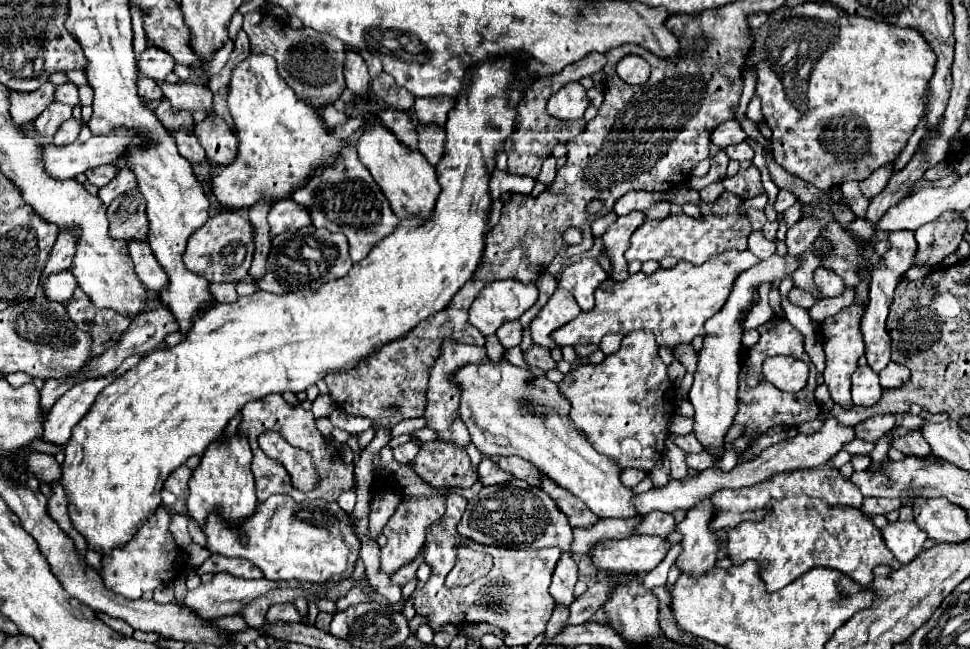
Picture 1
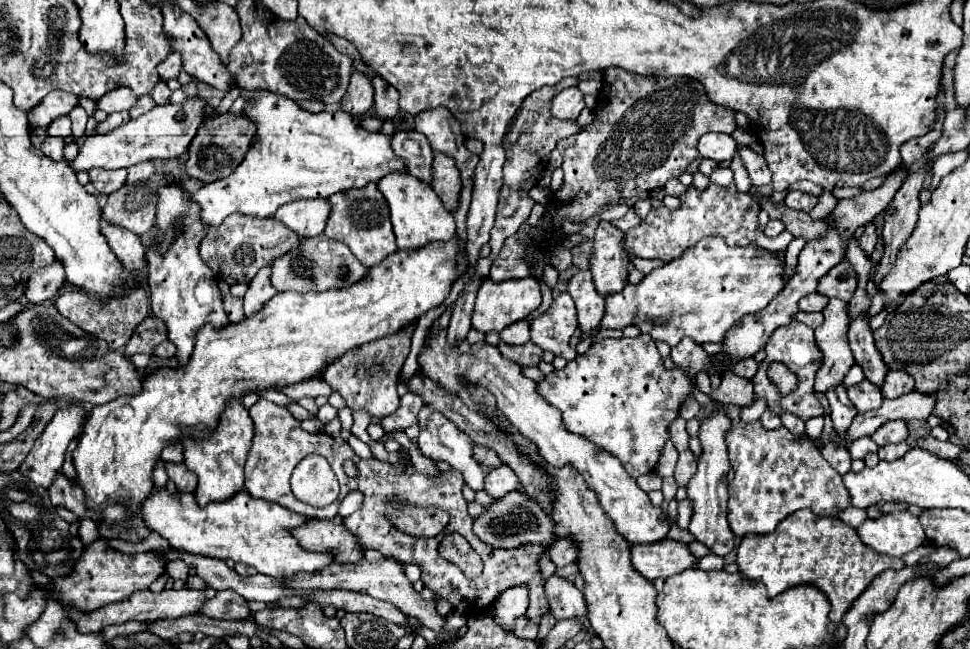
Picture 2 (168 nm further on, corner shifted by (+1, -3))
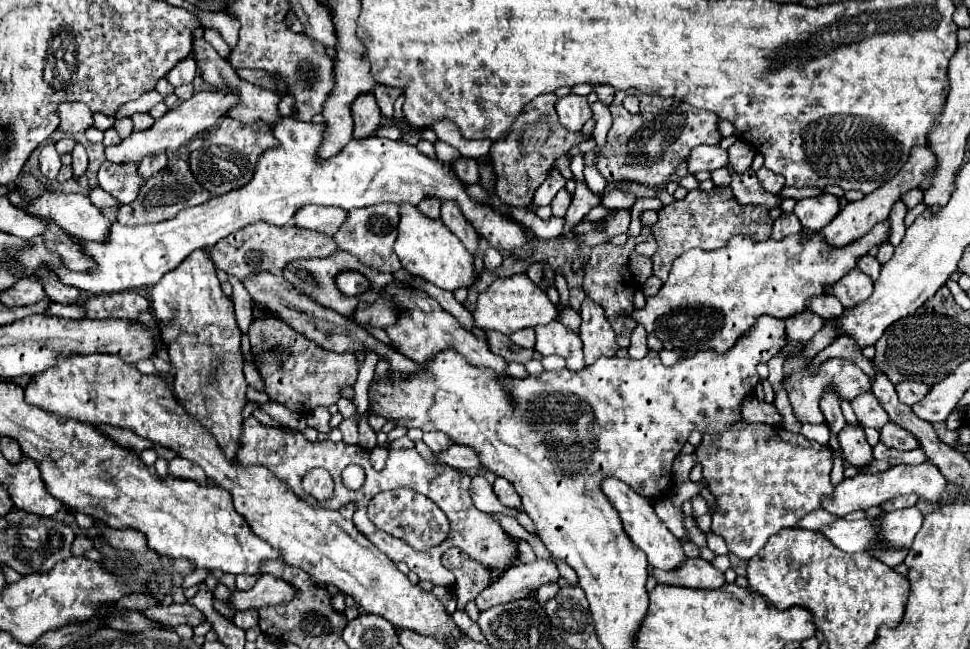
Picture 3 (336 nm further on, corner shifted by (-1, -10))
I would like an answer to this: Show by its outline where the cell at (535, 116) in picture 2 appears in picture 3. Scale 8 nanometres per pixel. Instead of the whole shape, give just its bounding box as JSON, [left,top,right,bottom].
[491,94,589,210]

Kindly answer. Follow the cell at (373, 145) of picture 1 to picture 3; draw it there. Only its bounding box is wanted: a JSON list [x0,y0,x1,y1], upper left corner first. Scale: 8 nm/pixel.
[395,206,473,288]

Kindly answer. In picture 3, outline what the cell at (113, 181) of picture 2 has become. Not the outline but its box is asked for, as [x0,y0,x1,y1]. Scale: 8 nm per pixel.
[99,162,143,204]

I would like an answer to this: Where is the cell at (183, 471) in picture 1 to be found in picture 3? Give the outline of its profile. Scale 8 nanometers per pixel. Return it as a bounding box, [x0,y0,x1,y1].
[169,458,207,484]

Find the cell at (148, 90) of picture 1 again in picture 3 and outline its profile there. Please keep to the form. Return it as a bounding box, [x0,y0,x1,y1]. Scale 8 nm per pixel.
[131,114,155,130]

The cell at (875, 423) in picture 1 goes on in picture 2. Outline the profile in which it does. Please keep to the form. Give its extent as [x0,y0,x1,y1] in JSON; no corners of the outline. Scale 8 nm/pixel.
[871,421,909,445]

